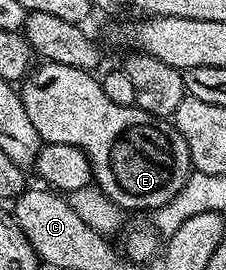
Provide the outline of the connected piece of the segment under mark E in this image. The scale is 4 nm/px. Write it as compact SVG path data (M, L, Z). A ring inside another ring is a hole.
M42 62L21 81L24 110L28 110L36 134L47 144L64 142L64 146L85 148L94 171L93 183L119 208L147 213L163 208L180 194L192 175L188 142L184 142L180 130L169 119L153 116L136 106L116 106L116 102L104 94L101 79L94 75L93 71L84 68Z

